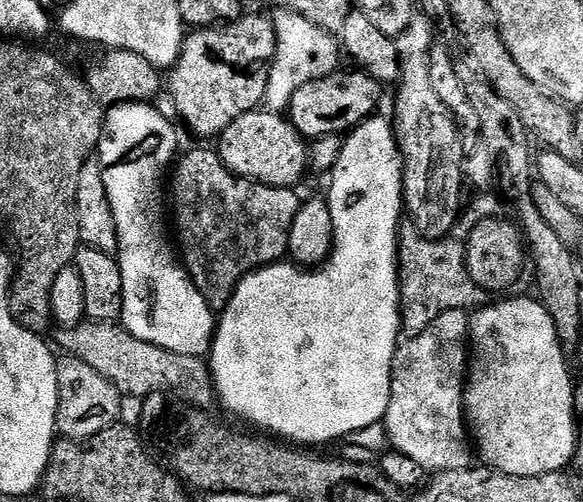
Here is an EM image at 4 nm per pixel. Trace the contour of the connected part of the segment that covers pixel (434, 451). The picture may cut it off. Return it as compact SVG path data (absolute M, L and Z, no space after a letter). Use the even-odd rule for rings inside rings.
M468 311L442 313L421 335L405 338L397 346L392 362L390 405L382 427L388 430L388 439L392 442L389 444L406 453L406 457L414 457L425 472L453 471L473 462L470 428L464 414L464 388L469 366Z

